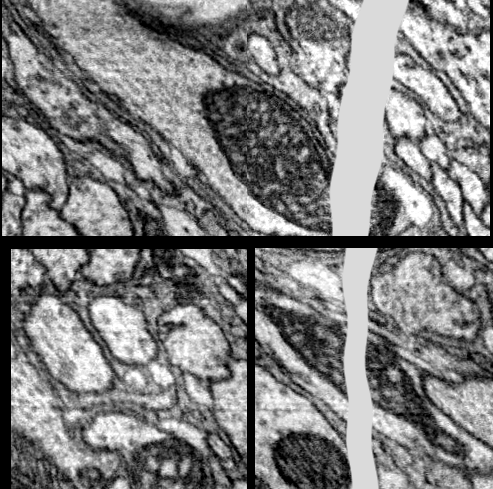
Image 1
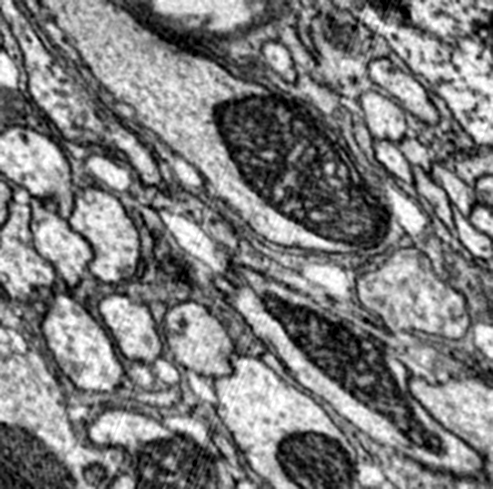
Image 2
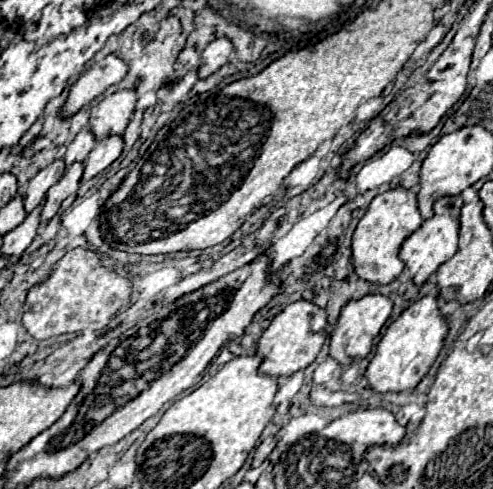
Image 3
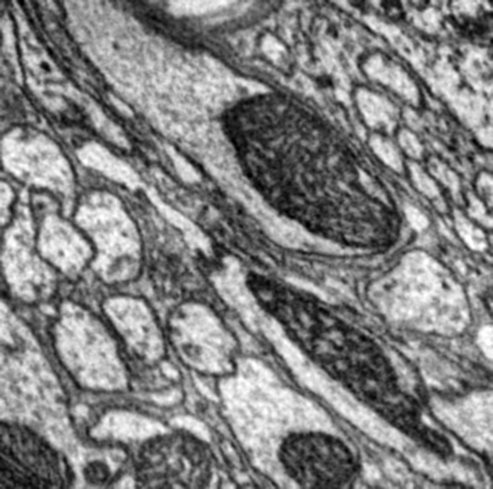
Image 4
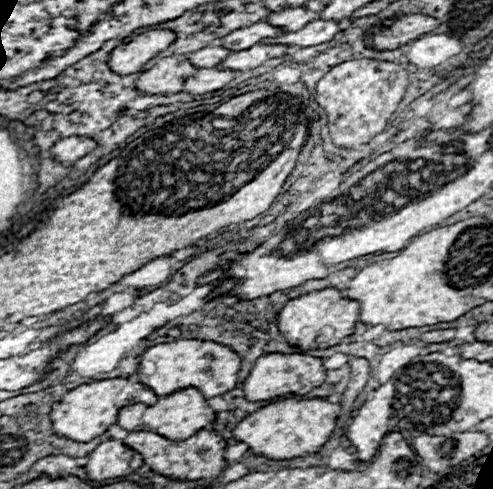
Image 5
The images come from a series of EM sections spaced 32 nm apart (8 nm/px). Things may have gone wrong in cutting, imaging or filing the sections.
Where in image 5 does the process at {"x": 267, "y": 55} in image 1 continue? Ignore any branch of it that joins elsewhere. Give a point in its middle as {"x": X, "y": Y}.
{"x": 70, "y": 149}

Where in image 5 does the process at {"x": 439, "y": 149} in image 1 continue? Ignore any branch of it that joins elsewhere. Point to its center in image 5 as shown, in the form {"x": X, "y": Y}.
{"x": 211, "y": 56}

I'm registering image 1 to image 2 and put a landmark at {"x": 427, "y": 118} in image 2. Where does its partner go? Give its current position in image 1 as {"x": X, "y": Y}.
{"x": 445, "y": 112}

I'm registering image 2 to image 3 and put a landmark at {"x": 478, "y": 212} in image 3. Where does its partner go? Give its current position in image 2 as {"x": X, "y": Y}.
{"x": 14, "y": 212}

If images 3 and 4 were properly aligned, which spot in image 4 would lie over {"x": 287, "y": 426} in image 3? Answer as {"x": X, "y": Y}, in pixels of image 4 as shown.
{"x": 205, "y": 426}

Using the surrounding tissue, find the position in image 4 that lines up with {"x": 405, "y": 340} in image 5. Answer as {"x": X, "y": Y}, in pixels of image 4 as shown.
{"x": 216, "y": 427}

